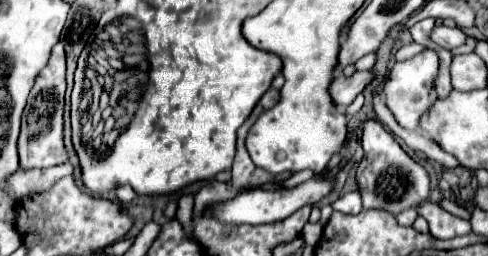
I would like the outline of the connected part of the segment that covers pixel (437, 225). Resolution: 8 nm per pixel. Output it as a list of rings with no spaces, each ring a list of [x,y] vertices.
[[[422,202],[420,206],[416,206],[418,214],[426,218],[428,226],[430,226],[430,234],[434,238],[440,240],[448,240],[454,236],[462,236],[470,232],[470,222],[464,218],[458,218],[450,212],[446,212],[444,208],[440,208],[434,202]]]

